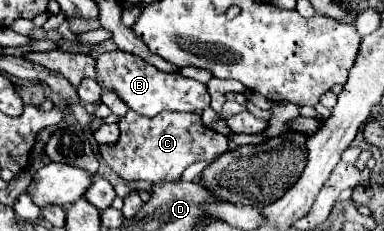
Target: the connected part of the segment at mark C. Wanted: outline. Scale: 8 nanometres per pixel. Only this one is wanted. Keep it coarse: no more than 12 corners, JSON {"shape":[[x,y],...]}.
{"shape":[[128,110],[100,156],[126,182],[178,180],[228,138],[194,112]]}

